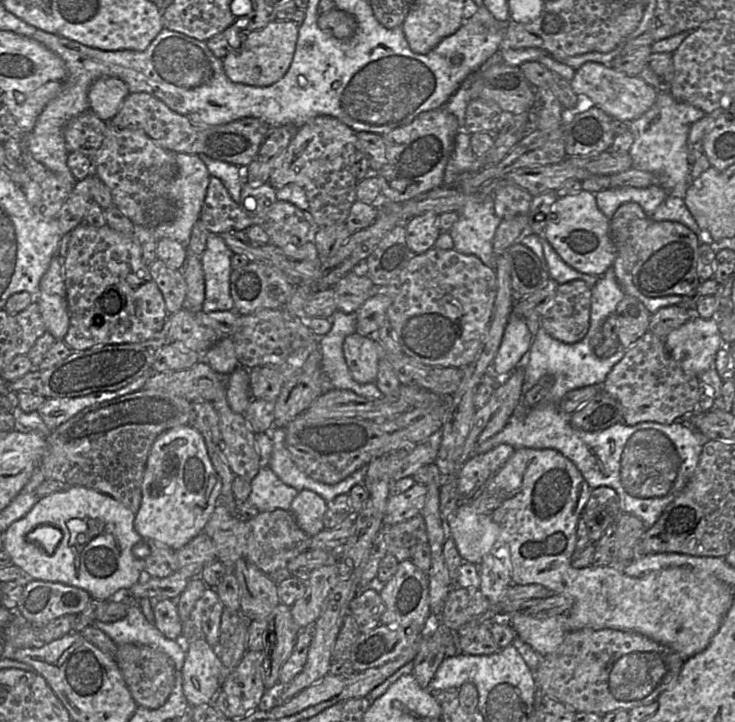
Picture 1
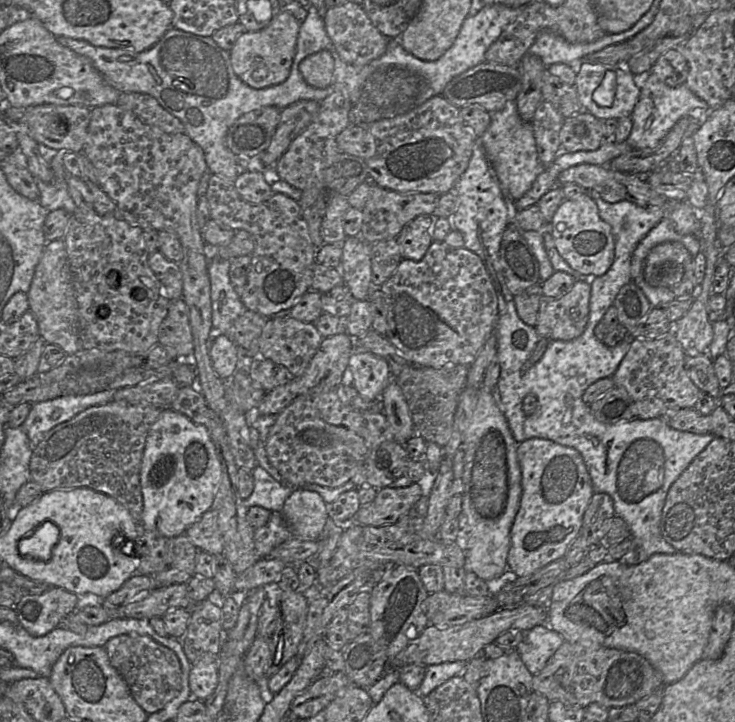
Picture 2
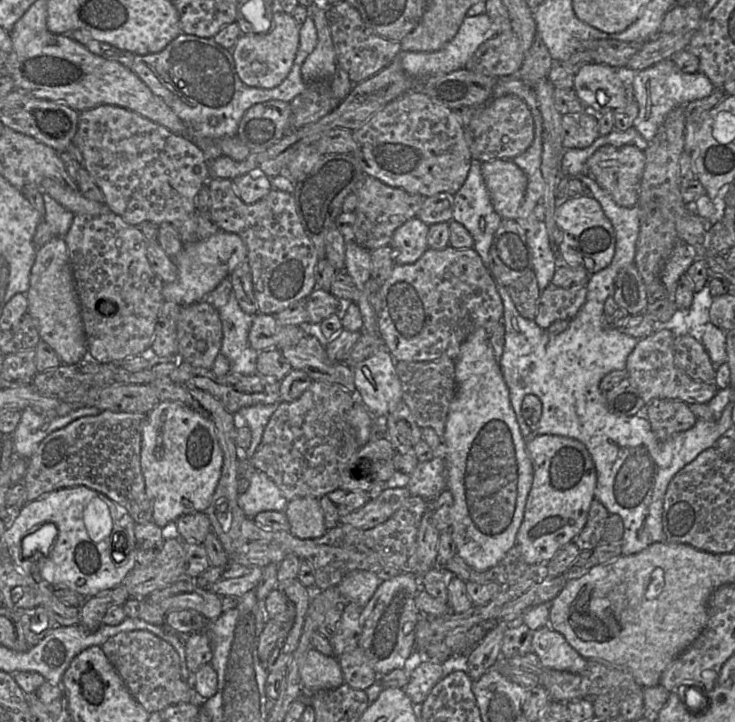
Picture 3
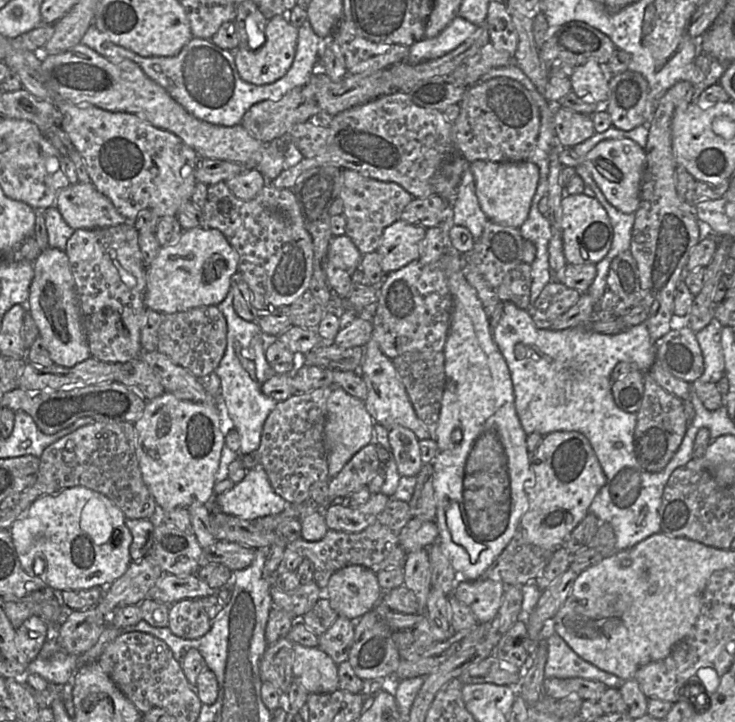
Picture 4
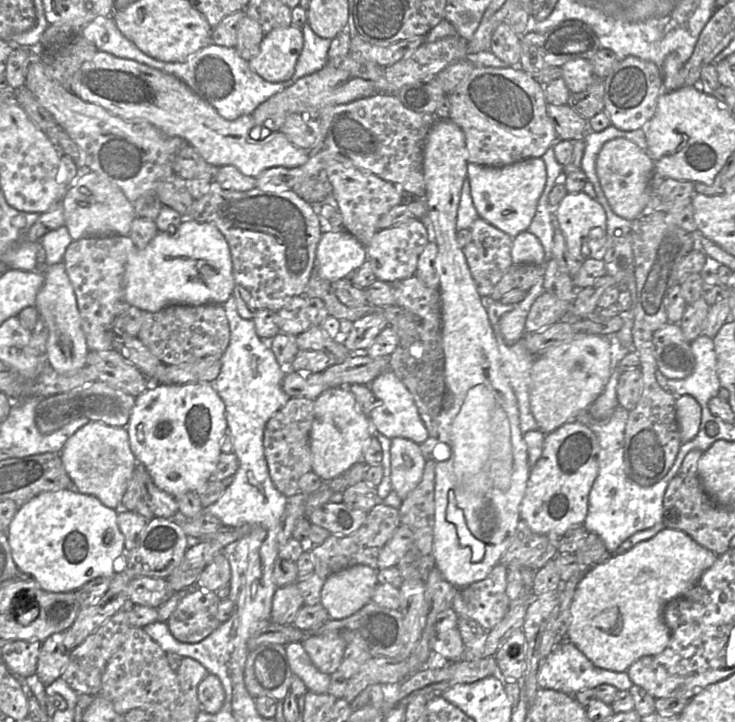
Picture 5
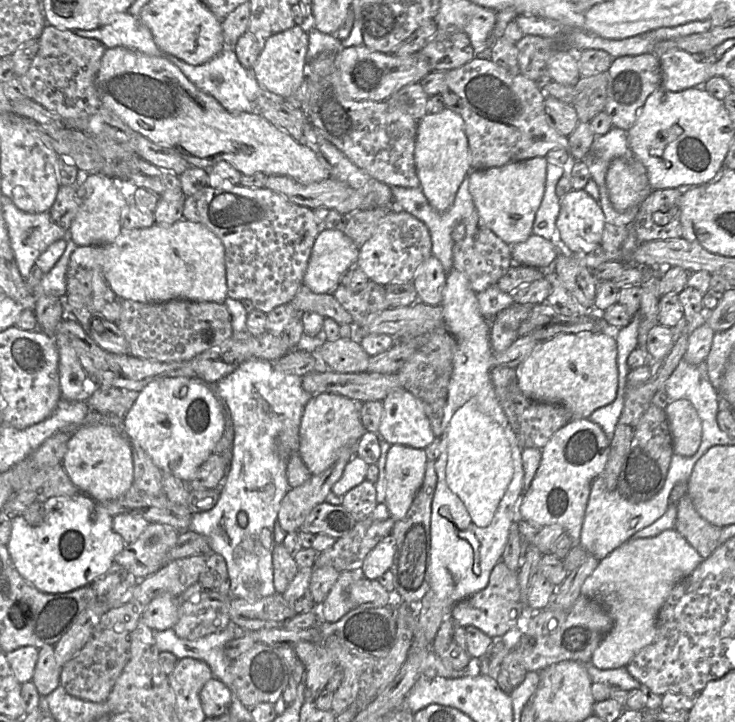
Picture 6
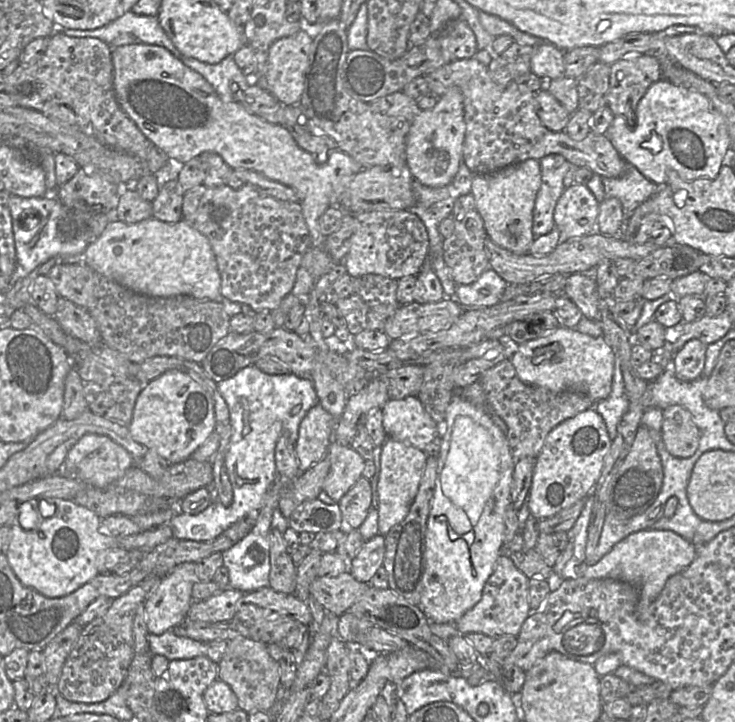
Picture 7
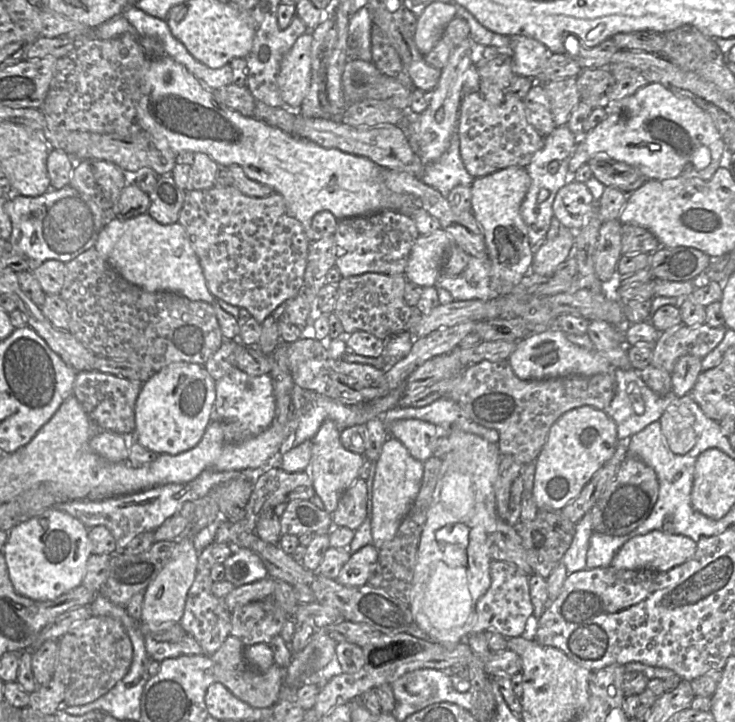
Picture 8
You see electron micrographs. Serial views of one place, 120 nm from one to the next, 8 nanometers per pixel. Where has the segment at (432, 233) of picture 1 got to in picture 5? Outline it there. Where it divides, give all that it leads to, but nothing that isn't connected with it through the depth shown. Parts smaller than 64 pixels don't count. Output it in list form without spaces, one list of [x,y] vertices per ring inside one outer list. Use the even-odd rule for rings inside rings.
[[[410,219],[395,226],[378,230],[365,247],[367,260],[373,266],[376,280],[396,284],[415,275],[419,256],[431,238],[427,227],[418,219]]]

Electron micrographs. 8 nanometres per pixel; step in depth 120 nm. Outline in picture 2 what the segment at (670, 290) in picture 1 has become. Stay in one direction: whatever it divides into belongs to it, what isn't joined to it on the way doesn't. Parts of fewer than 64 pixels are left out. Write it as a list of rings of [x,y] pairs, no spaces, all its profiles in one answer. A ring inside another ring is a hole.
[[[677,241],[653,247],[644,262],[644,279],[652,287],[671,289],[679,298],[690,298],[695,290],[694,256]]]

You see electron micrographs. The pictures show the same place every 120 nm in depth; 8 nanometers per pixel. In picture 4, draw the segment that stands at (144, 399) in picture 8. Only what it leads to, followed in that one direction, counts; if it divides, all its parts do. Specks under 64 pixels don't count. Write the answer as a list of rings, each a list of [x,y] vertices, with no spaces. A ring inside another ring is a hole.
[[[215,371],[211,372],[209,375],[207,375],[206,377],[204,377],[202,380],[202,385],[204,386],[205,390],[207,391],[207,393],[216,400],[216,402],[212,403],[212,404],[202,404],[202,403],[194,403],[194,402],[190,402],[190,401],[185,401],[185,400],[180,400],[178,398],[176,398],[174,395],[172,395],[169,392],[164,392],[162,395],[155,397],[151,400],[146,401],[145,404],[145,408],[143,410],[142,415],[140,416],[140,418],[135,421],[134,424],[134,429],[135,429],[135,451],[136,451],[136,457],[137,457],[137,461],[138,461],[138,466],[142,475],[142,479],[146,485],[146,487],[148,488],[148,490],[150,491],[150,493],[152,494],[152,496],[154,497],[156,504],[158,505],[158,507],[160,507],[161,509],[163,509],[164,511],[170,511],[174,508],[178,508],[178,507],[183,507],[183,508],[187,508],[189,505],[191,505],[193,502],[199,502],[201,504],[207,504],[210,503],[212,501],[212,499],[214,498],[214,493],[213,493],[213,487],[214,487],[214,483],[217,481],[217,475],[219,473],[219,464],[220,464],[220,459],[221,456],[224,454],[224,435],[226,434],[226,425],[225,425],[225,419],[223,419],[223,404],[221,403],[221,398],[220,398],[220,405],[218,404],[219,401],[219,396],[220,396],[220,379],[218,377],[218,375],[215,373]]]

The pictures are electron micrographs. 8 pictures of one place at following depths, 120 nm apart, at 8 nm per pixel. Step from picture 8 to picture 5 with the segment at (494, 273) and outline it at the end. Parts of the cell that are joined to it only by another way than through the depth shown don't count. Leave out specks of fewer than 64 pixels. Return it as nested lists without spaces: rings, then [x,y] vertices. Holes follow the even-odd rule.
[[[528,158],[504,166],[469,162],[467,178],[479,217],[514,238],[520,232],[527,231],[531,224],[546,184],[547,172],[542,158]]]

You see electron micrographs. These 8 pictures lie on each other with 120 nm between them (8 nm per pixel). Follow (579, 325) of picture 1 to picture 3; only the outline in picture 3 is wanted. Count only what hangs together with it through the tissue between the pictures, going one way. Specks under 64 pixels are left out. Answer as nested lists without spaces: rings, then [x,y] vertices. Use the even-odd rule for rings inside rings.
[[[551,283],[541,292],[535,323],[547,329],[557,320],[572,320],[586,299],[586,286],[562,288]]]

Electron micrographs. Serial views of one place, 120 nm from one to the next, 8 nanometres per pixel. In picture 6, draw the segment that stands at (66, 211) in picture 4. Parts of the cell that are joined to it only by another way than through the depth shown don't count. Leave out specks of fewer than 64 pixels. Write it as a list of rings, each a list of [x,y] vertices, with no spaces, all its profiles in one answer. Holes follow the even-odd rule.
[[[89,173],[80,176],[79,181],[85,188],[85,197],[65,239],[73,240],[77,246],[105,245],[113,242],[121,232],[122,213],[128,205],[128,200],[115,186],[113,178]]]

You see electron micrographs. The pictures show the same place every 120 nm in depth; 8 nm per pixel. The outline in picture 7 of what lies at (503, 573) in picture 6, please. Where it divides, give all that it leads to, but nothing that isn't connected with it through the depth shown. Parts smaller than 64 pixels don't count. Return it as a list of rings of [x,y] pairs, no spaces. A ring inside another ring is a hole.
[[[500,555],[493,573],[484,585],[481,599],[454,625],[461,635],[482,633],[492,638],[503,635],[517,637],[530,612],[529,578],[515,566],[509,557]]]

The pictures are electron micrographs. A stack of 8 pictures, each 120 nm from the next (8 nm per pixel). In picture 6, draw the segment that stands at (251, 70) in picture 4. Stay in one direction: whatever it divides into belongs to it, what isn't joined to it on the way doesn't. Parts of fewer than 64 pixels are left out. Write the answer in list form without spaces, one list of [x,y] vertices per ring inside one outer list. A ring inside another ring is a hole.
[[[295,25],[267,39],[252,68],[252,73],[263,91],[279,95],[286,99],[299,89],[306,77],[307,31],[308,25]]]

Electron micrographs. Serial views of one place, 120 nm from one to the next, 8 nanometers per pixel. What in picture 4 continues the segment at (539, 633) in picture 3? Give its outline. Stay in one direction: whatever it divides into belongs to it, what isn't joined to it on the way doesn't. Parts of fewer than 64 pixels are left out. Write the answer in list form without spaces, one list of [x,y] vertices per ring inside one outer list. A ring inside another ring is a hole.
[[[556,632],[546,639],[546,644],[548,655],[544,669],[545,679],[583,678],[599,681],[608,688],[621,687],[623,680],[583,660]]]

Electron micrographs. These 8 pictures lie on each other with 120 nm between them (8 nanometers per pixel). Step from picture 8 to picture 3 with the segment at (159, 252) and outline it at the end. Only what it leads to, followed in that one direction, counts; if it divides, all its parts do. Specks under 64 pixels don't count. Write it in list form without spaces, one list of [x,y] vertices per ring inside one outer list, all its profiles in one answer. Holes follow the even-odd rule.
[[[219,230],[206,239],[198,238],[183,244],[173,260],[178,277],[172,283],[163,284],[162,296],[164,301],[188,306],[206,300],[219,283],[229,277],[237,265],[246,261],[247,247],[238,234]]]

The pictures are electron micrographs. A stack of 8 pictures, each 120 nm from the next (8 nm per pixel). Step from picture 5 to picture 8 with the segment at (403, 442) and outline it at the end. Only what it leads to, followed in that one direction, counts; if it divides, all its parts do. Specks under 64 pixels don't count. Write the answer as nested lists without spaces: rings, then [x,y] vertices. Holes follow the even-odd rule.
[[[389,436],[376,461],[373,482],[371,533],[372,544],[378,549],[395,536],[403,518],[419,493],[423,474],[424,463],[415,459],[399,440]]]

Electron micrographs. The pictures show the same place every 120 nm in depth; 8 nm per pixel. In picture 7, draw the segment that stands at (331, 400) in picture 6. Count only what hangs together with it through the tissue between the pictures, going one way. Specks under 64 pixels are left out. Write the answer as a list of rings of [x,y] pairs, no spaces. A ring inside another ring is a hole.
[[[320,403],[308,411],[300,424],[296,441],[300,473],[304,473],[327,456],[336,422]]]

